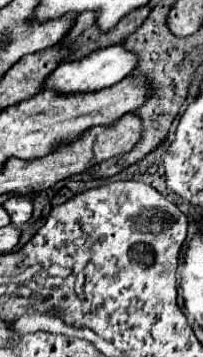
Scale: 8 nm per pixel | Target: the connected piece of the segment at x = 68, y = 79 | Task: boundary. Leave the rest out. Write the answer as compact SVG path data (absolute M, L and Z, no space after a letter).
M112 45L104 47L100 51L92 51L84 59L74 59L58 65L54 73L46 79L46 89L56 89L60 93L88 93L88 91L100 91L106 87L116 85L126 75L132 73L132 69L138 63L138 55L128 51L124 45Z

